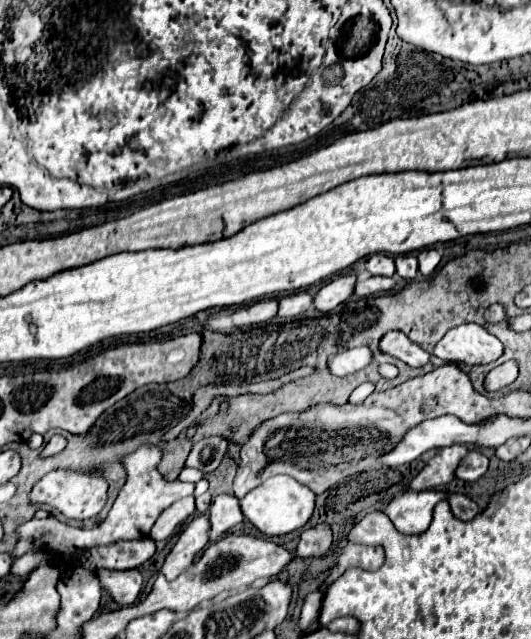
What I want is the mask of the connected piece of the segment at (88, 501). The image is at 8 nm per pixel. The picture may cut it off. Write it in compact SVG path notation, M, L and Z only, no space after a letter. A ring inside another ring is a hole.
M51 471L47 473L29 493L29 501L33 505L51 505L65 513L69 519L93 519L99 515L99 511L105 507L107 501L107 481L103 481L97 475L91 473L75 473L75 471Z

